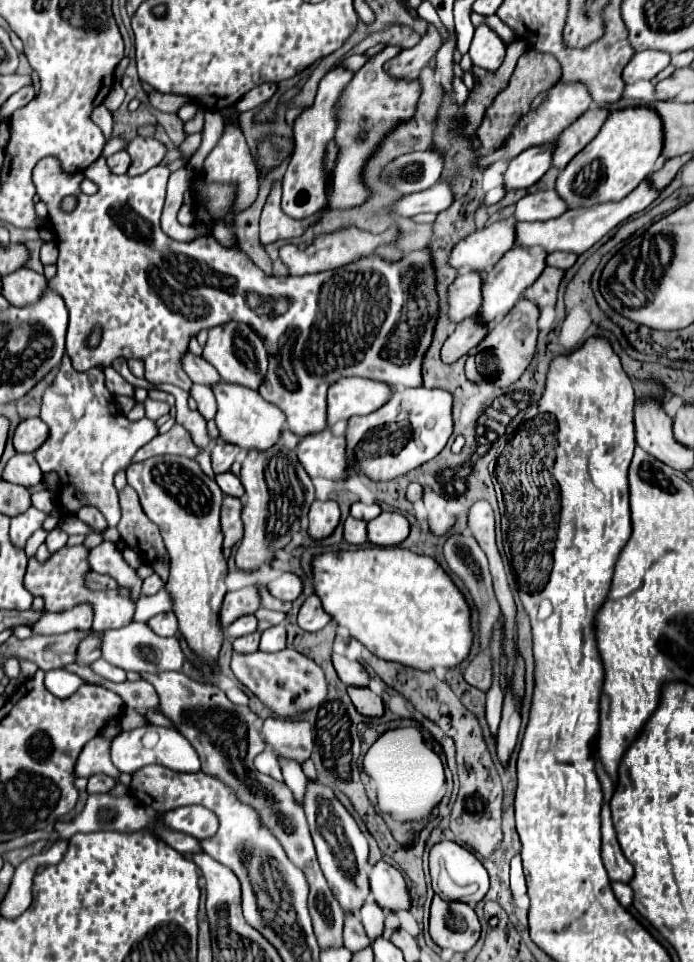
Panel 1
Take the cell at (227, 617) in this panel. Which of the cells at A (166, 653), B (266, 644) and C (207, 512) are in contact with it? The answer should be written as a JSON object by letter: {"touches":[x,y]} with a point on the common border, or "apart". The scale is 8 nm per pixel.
{"A":"apart","B":"apart","C":{"touches":[219,612]}}

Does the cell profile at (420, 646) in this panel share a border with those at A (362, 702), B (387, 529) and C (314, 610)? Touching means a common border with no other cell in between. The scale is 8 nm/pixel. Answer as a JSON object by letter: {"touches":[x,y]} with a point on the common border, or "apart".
{"A":"apart","B":{"touches":[384,546]},"C":{"touches":[322,605]}}

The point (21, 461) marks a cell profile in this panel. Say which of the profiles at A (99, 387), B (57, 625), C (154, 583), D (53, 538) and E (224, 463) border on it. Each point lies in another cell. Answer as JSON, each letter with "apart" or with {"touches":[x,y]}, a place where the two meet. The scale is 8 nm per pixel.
{"A":{"touches":[38,464]},"B":"apart","C":"apart","D":"apart","E":"apart"}

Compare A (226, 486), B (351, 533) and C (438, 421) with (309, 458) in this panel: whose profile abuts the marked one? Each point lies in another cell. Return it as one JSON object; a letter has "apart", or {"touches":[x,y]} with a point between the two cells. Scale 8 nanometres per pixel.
{"A":"apart","B":"apart","C":{"touches":[345,451]}}

